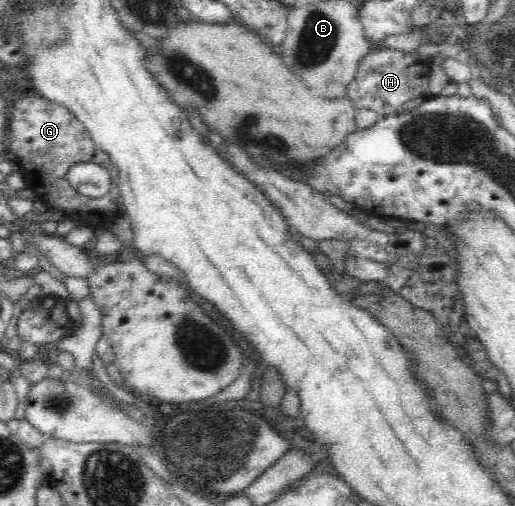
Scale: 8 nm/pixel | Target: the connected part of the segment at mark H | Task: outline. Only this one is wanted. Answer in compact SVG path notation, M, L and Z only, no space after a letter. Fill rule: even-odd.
M379 49L379 51L370 52L359 63L359 68L355 78L347 85L346 97L356 109L371 110L379 117L387 116L402 109L402 106L415 98L429 96L429 73L430 57L419 58L417 53L403 53L395 49Z

